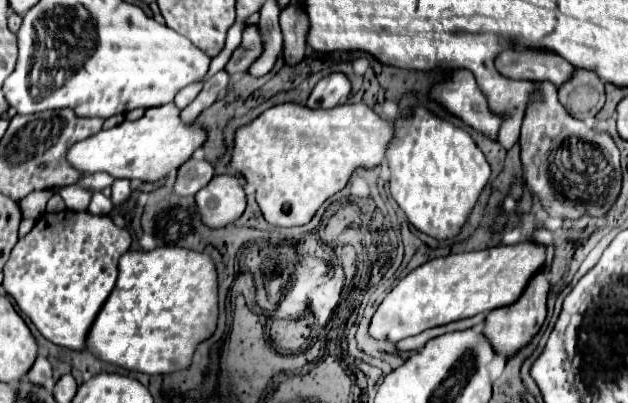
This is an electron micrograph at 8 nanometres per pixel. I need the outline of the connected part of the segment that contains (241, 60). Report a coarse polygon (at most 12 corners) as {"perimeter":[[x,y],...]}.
{"perimeter":[[254,24],[244,28],[242,44],[230,56],[228,76],[244,74],[264,52]]}

